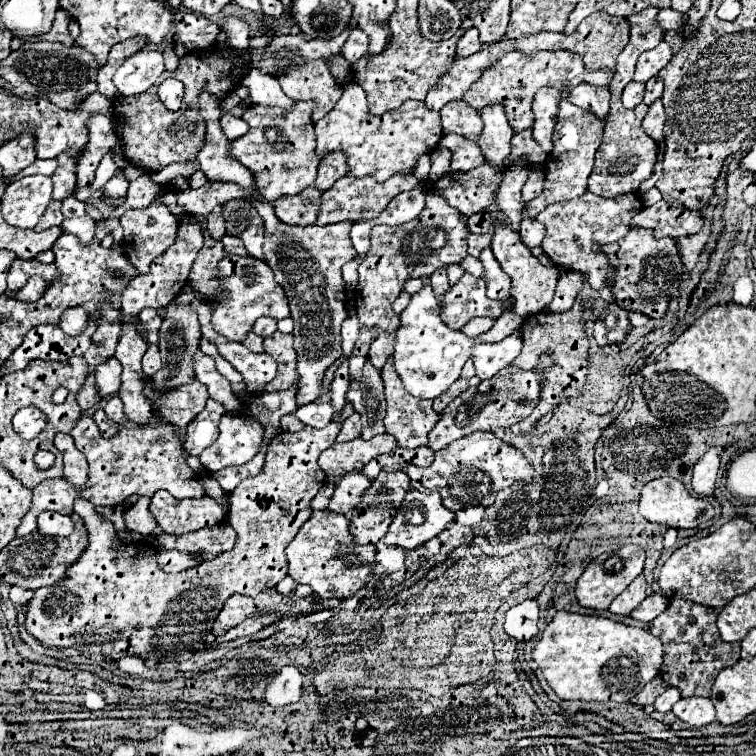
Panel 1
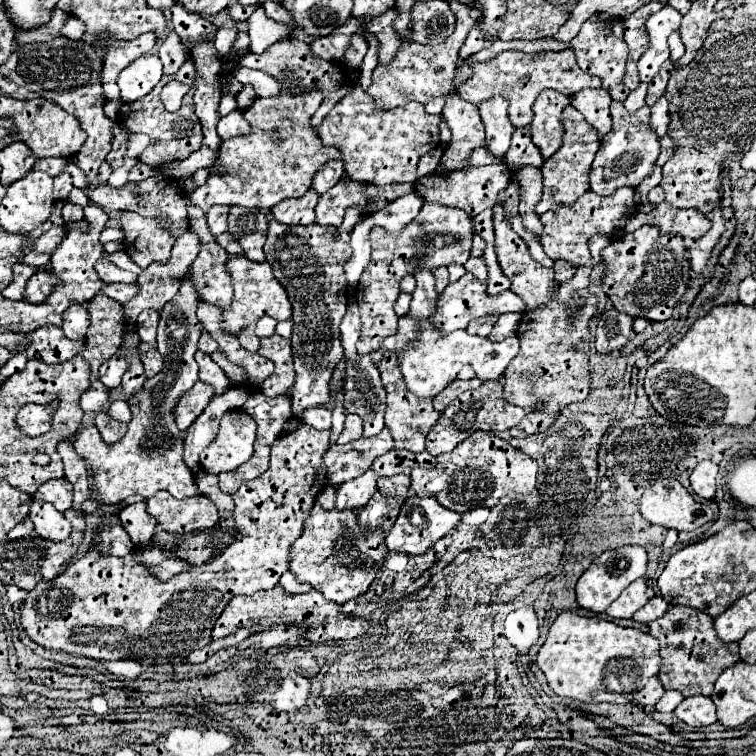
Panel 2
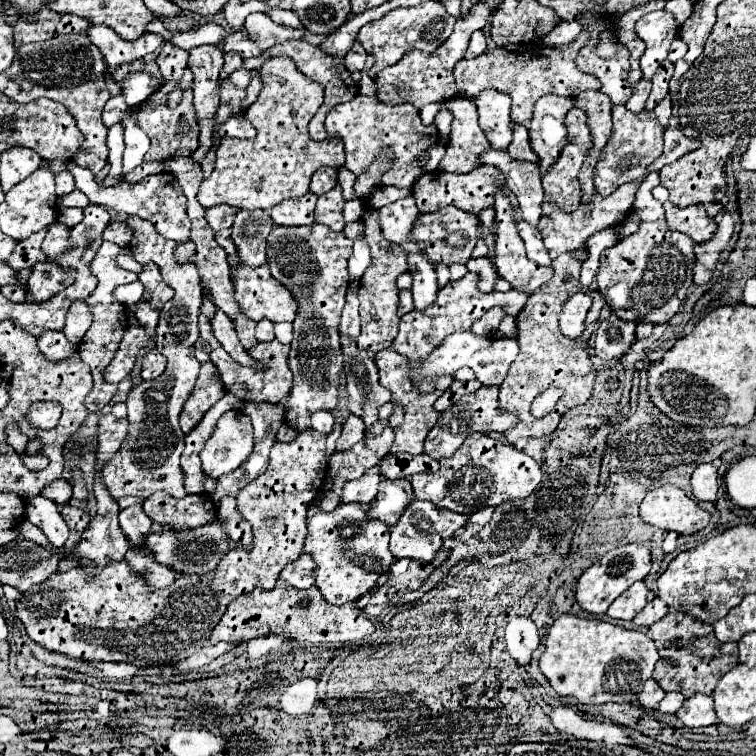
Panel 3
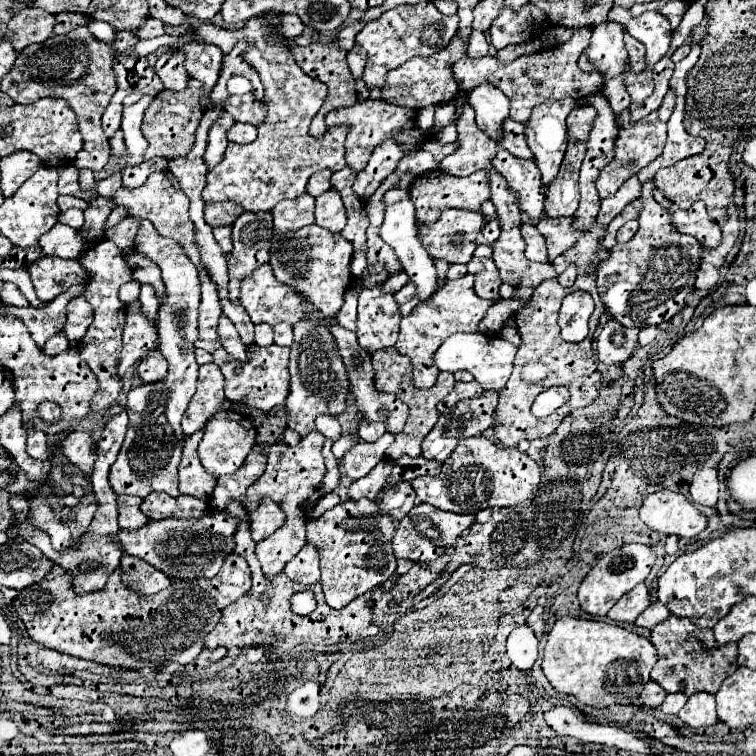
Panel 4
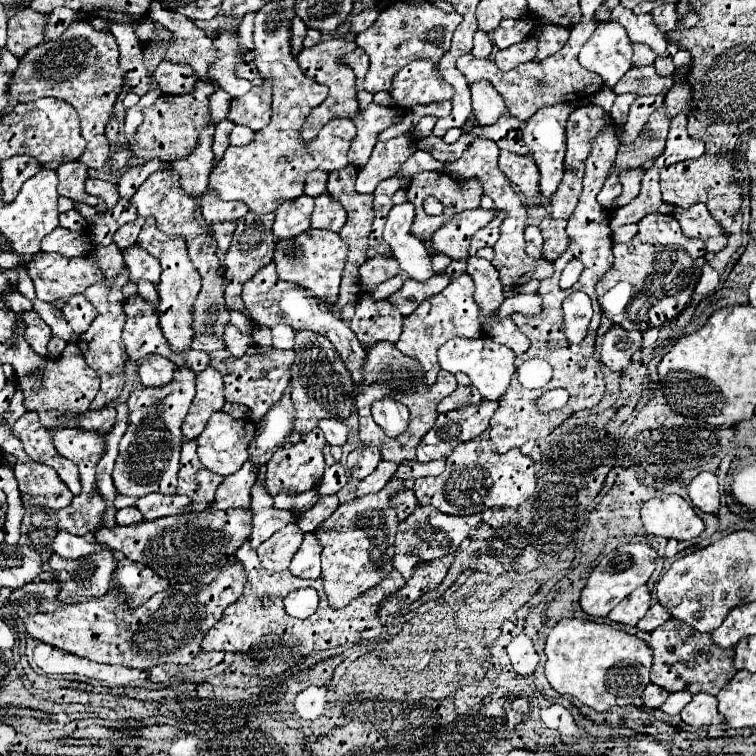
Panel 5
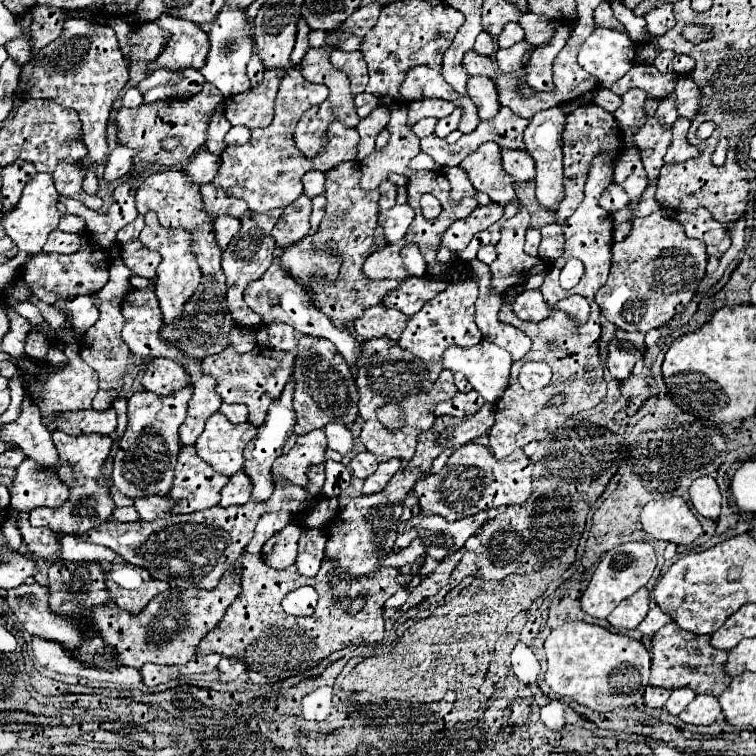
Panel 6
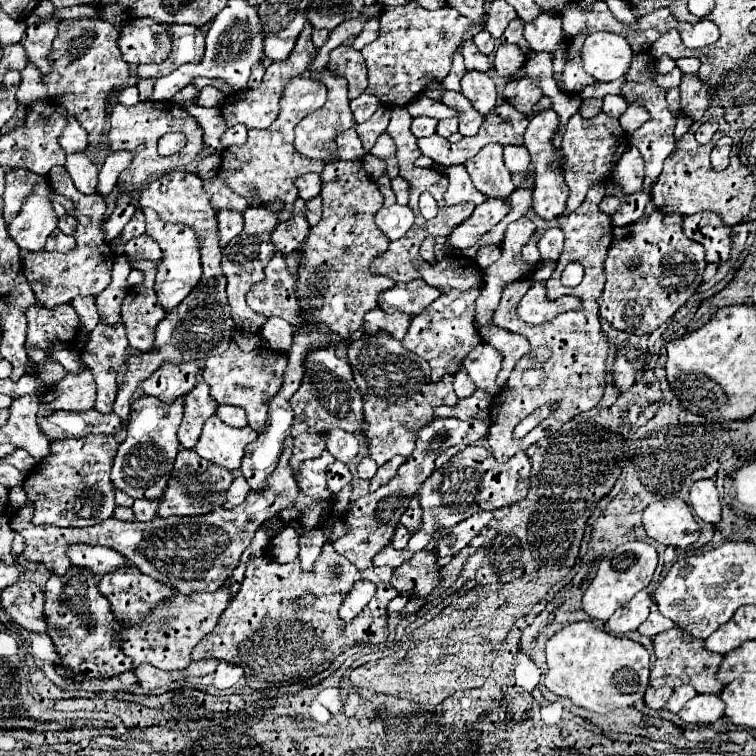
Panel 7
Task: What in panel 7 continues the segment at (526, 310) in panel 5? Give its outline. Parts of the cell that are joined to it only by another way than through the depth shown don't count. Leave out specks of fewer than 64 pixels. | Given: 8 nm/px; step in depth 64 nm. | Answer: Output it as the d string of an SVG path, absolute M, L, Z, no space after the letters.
M544 282L534 284L526 296L518 302L518 316L528 324L542 324L552 320L556 314L566 310L576 310L580 300L576 296L562 296L558 300L548 300Z

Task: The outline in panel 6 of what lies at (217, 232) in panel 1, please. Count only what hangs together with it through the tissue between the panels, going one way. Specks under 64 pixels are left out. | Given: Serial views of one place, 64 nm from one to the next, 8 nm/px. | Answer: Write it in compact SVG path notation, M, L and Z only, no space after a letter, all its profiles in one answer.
M204 184L200 188L200 192L202 192L204 210L206 210L206 214L212 220L220 218L220 216L242 218L242 214L248 210L244 200L236 200L232 196L224 196L224 192L220 192L220 188L216 188L216 184Z

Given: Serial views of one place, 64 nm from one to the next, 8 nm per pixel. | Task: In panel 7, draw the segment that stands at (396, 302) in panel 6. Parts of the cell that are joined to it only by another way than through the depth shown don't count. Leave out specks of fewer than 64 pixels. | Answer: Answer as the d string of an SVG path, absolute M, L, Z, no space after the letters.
M422 278L410 280L410 282L398 282L388 292L382 292L378 296L378 306L384 312L404 312L410 316L420 314L432 300L436 300L442 294L440 288L428 286Z

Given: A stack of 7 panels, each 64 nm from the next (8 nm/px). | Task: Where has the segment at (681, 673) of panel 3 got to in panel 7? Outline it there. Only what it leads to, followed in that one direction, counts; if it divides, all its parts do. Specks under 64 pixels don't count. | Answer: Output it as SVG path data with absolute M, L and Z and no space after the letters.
M674 626L654 638L654 654L656 662L650 672L650 686L678 688L690 684L698 694L720 694L724 690L724 684L716 678L724 656L718 652L708 652L702 638L694 638L692 634L682 632L678 626Z

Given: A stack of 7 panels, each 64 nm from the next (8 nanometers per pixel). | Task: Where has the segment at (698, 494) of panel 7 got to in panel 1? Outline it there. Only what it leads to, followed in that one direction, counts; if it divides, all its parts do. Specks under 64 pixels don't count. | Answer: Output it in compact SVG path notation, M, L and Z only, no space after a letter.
M712 446L694 466L694 476L692 476L694 492L698 492L700 496L710 496L714 492L718 466L720 466L720 452L716 446Z

